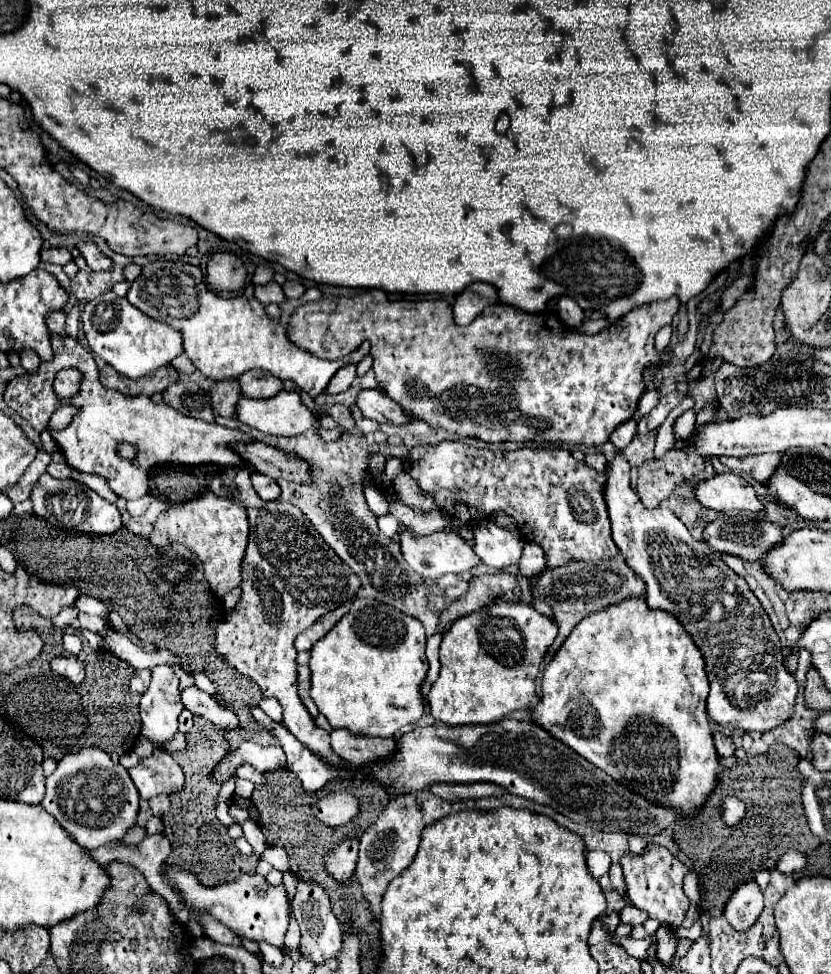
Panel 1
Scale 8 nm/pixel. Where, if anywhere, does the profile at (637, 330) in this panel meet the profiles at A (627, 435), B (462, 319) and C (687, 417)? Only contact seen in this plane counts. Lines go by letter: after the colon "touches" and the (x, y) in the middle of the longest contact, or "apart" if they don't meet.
A: touches (618, 426)
B: touches (474, 318)
C: apart

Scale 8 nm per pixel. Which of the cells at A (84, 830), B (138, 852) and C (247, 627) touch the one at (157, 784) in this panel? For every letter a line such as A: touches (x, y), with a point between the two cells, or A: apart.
A: touches (134, 783)
B: apart
C: apart

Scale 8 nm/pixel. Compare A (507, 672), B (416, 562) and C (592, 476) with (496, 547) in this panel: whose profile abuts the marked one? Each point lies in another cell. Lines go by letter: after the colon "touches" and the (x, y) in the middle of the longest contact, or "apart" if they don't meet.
A: apart
B: touches (476, 554)
C: touches (521, 536)

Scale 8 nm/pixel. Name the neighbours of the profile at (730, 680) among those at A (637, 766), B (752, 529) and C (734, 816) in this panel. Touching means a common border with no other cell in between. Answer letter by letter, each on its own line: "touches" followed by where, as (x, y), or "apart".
A: touches (694, 645)
B: touches (710, 547)
C: apart

